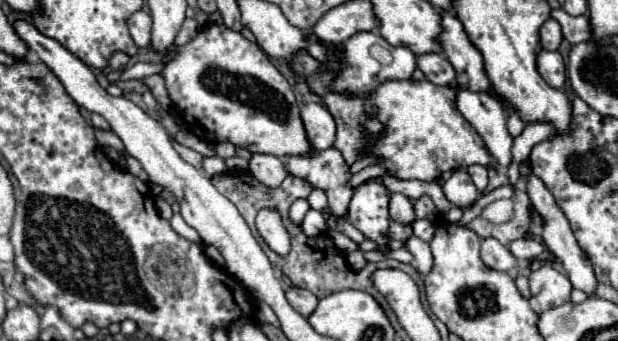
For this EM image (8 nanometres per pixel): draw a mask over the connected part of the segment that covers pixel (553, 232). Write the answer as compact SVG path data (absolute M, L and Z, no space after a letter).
M528 161L520 163L520 175L522 175L522 181L526 183L526 191L528 191L528 195L530 195L530 201L532 201L532 205L534 205L536 213L538 213L538 215L542 217L542 221L544 221L540 235L542 235L546 247L554 253L556 259L562 261L562 265L564 265L564 269L566 269L572 285L574 285L576 289L582 289L584 293L588 293L588 295L592 297L598 281L596 281L596 277L594 277L594 269L592 269L592 265L590 265L590 259L586 257L586 253L582 253L580 245L578 245L576 239L574 239L574 233L572 233L572 229L570 229L570 223L568 223L566 215L562 213L562 209L558 207L554 195L548 191L548 187L542 183L542 179L532 173L532 167L530 167Z

